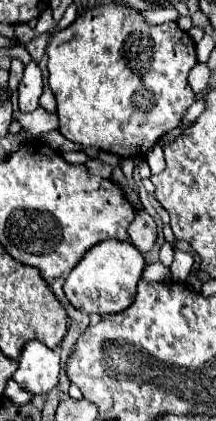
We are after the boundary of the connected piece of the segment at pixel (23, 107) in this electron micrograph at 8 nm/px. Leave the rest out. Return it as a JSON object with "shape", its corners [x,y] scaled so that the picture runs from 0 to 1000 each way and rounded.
{"shape":[[[139,147],[111,162],[111,181],[83,204],[83,242],[93,266],[148,266],[185,252],[185,223],[194,223],[194,171],[167,147]]]}

